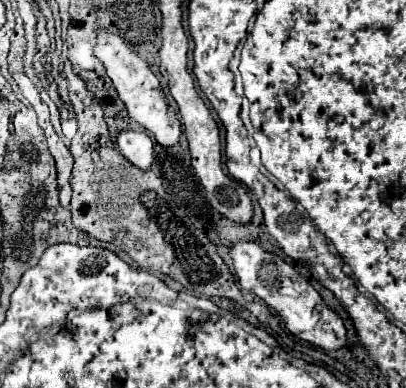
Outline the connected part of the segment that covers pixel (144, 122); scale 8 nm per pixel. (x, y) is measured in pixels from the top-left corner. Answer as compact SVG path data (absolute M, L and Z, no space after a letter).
M104 31L98 33L98 43L94 47L94 55L104 63L108 77L112 79L120 99L124 101L124 105L128 109L130 119L140 123L146 131L150 131L162 147L178 145L180 135L182 135L182 123L176 119L172 107L168 105L168 99L160 87L160 81L150 71L150 65L144 59L140 59L138 53L126 41L122 41L118 35L104 33Z

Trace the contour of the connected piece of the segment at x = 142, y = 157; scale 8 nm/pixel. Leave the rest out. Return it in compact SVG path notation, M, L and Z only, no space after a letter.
M122 131L118 135L118 151L142 171L150 171L154 163L154 143L146 133Z

